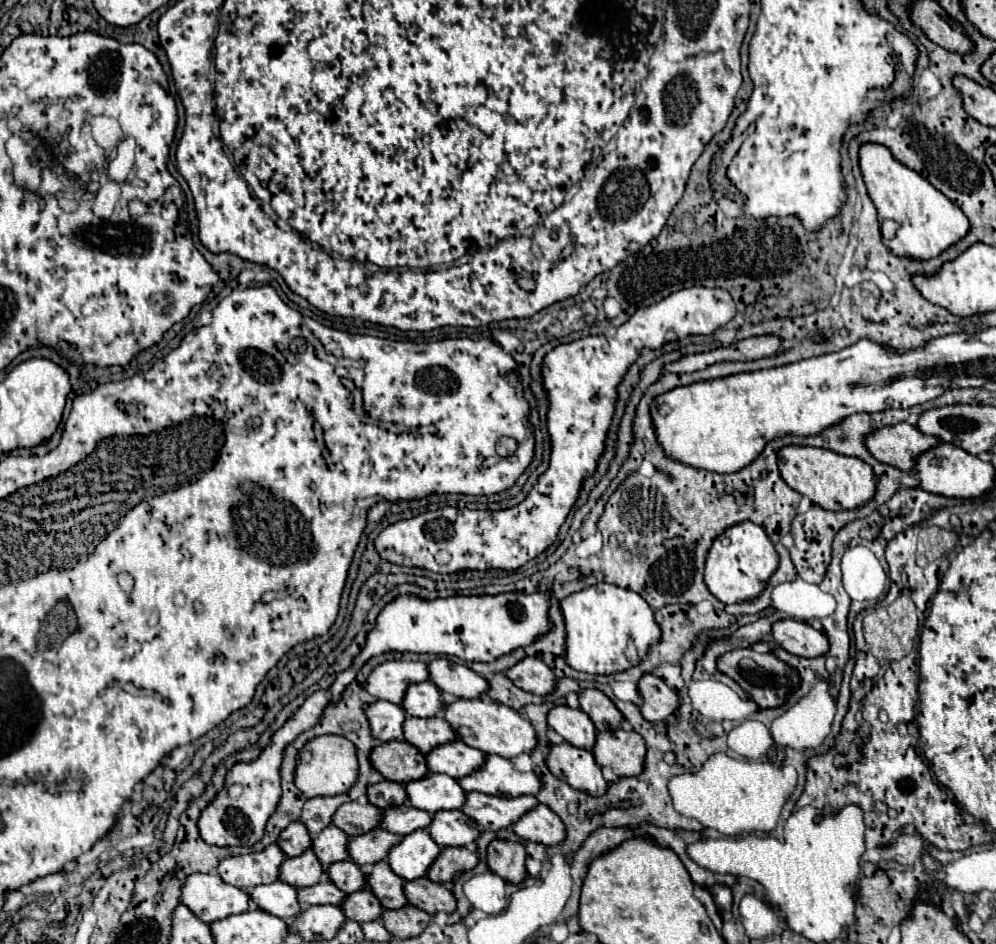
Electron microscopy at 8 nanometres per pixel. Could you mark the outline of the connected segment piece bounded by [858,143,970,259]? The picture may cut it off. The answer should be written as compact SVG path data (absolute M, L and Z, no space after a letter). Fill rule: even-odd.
M862 143L858 163L868 195L878 209L878 219L894 219L900 225L894 239L884 239L884 245L892 253L908 255L912 259L930 259L966 235L970 223L960 207L930 185L930 181L926 181L920 173L914 173L914 169L902 165L890 149L886 149L886 145Z

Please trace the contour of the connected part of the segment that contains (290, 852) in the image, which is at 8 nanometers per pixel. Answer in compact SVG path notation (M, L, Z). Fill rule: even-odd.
M294 821L280 833L276 843L282 849L282 853L286 853L288 857L296 857L304 849L310 847L310 835L308 835L306 827L300 821Z

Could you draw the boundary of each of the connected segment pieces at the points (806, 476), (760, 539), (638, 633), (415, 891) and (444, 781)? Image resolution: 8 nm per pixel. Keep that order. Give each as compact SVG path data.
M786 445L778 451L778 467L782 479L800 495L806 495L814 505L830 511L854 509L874 497L876 475L872 467L856 457L844 457L822 447Z
M742 521L738 525L732 525L730 529L724 529L724 537L730 539L728 545L722 545L720 539L714 539L710 545L710 551L706 555L704 583L710 589L710 593L722 603L754 599L766 587L768 577L776 571L778 553L764 529L754 525L752 521Z
M610 583L590 585L560 601L566 625L566 663L586 673L612 675L624 671L648 653L648 647L660 641L660 627L654 621L650 605L634 591Z
M418 877L414 881L404 883L404 895L410 905L434 915L436 911L452 913L456 909L456 901L450 889L440 883L430 881L428 877Z
M428 773L418 781L406 783L404 789L410 805L428 813L436 813L440 809L460 809L466 795L456 779L440 773Z

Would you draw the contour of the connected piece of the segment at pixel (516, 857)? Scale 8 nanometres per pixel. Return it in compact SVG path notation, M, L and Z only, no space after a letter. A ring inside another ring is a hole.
M494 839L488 845L488 867L504 881L520 883L526 877L526 849L522 843Z

